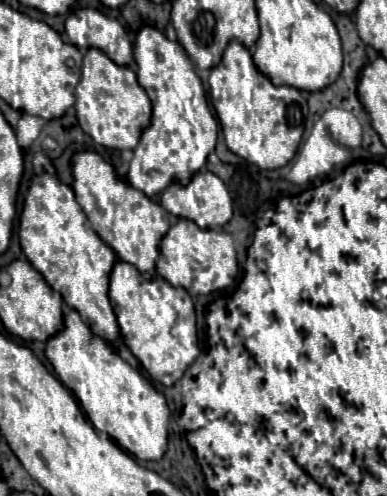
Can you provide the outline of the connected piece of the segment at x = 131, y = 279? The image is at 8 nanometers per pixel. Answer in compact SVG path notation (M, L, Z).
M118 260L110 274L109 297L118 318L122 342L140 360L144 370L160 384L176 384L198 358L194 302L184 288L172 288L166 280L144 280L131 264Z

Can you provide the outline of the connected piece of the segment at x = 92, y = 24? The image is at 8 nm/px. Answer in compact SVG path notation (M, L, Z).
M86 7L70 13L64 26L76 48L96 48L118 66L128 66L132 62L130 38L116 18Z

